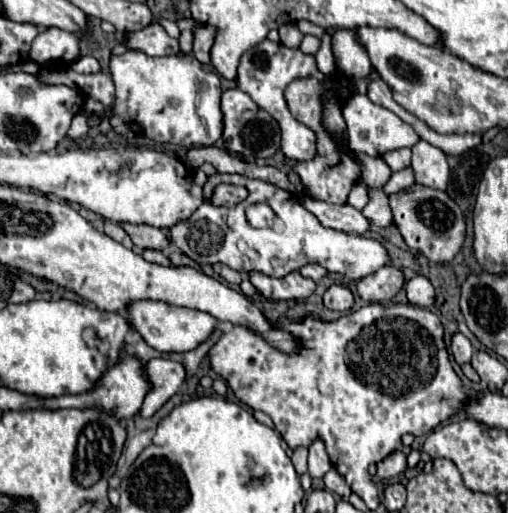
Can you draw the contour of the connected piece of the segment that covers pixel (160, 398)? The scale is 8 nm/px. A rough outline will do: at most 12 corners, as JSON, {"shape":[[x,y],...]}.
{"shape":[[170,359],[144,363],[152,389],[140,417],[152,417],[184,383],[182,363]]}

